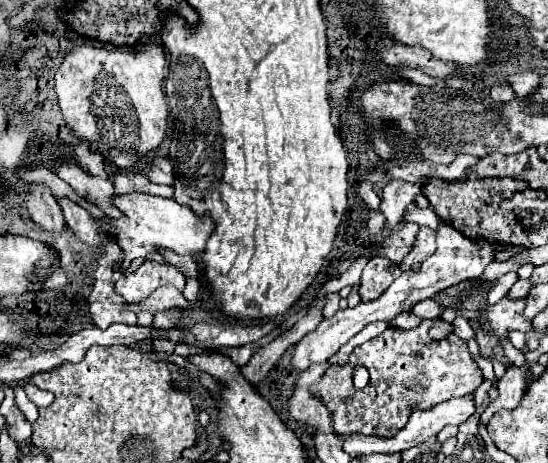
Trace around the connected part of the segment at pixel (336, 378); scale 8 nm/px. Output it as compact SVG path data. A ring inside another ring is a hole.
M423 320L413 330L387 328L377 338L357 346L351 352L349 364L329 366L323 378L311 384L311 396L321 398L321 402L327 406L333 420L333 430L339 436L357 432L391 438L407 424L413 410L431 410L439 402L477 390L477 386L483 382L483 374L463 340L457 336L439 342L431 340L431 324L433 320ZM357 364L365 366L371 374L371 380L363 390L353 388L353 368Z

